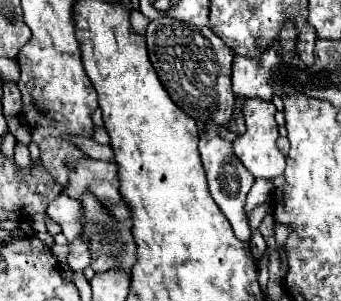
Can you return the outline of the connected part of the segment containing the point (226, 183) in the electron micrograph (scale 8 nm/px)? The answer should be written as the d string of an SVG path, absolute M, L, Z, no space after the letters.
M160 17L148 25L146 31L148 41L148 55L162 81L164 89L172 97L172 101L190 117L196 119L200 129L200 157L206 169L210 195L228 217L234 235L242 241L250 239L250 225L244 215L244 201L250 191L250 181L254 177L246 171L242 161L234 157L232 141L220 137L218 129L228 129L228 121L234 109L234 93L230 83L230 67L234 53L224 41L214 35L208 27L186 25L182 21L174 21L170 17Z

